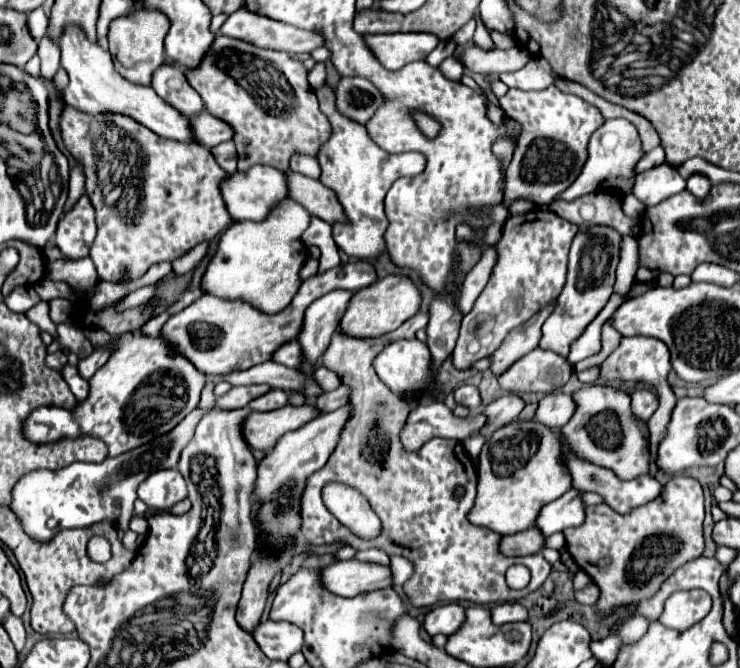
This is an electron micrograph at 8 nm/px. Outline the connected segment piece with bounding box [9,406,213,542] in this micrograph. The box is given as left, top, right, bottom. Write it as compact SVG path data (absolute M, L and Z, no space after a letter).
M195 408L187 414L169 434L153 438L145 446L133 448L127 454L105 458L101 464L75 462L61 470L35 470L29 472L13 488L13 500L9 508L19 516L25 532L39 540L51 540L63 528L85 528L109 518L119 528L127 528L133 516L133 502L137 500L137 486L153 472L161 468L175 468L181 450L191 442L197 422L213 408Z

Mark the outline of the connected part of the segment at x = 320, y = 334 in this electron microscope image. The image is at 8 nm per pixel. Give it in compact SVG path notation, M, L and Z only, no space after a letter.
M331 290L329 294L311 302L311 306L305 310L305 324L299 334L299 344L305 356L303 370L307 374L313 370L313 362L317 362L329 346L329 340L337 330L337 322L341 322L341 314L345 314L345 306L353 294L355 292L351 290Z

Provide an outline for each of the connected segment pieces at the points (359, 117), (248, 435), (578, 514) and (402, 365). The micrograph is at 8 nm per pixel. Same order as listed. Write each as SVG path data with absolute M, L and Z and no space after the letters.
M345 76L337 84L337 108L347 118L365 124L385 102L381 90L361 76Z
M303 404L303 406L283 406L271 412L253 412L245 426L245 440L253 450L269 450L277 444L277 440L285 432L293 432L301 428L305 422L317 418L321 412L313 404Z
M569 490L555 502L549 502L541 508L541 514L535 526L545 534L551 536L555 532L563 532L571 526L581 526L585 520L585 502L581 498L581 490Z
M397 340L375 358L373 366L377 376L389 390L397 396L407 396L413 390L425 392L425 384L429 384L431 374L431 356L425 342L413 340Z

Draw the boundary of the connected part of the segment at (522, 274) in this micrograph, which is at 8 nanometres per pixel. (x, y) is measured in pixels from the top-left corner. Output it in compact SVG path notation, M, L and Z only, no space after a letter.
M533 210L523 216L507 218L499 240L503 256L499 256L493 276L475 300L471 312L461 321L459 338L452 354L454 366L465 370L475 360L487 358L505 340L509 330L525 324L533 314L537 314L537 310L553 304L565 284L569 246L577 232L577 224L565 222L565 218L551 210Z

